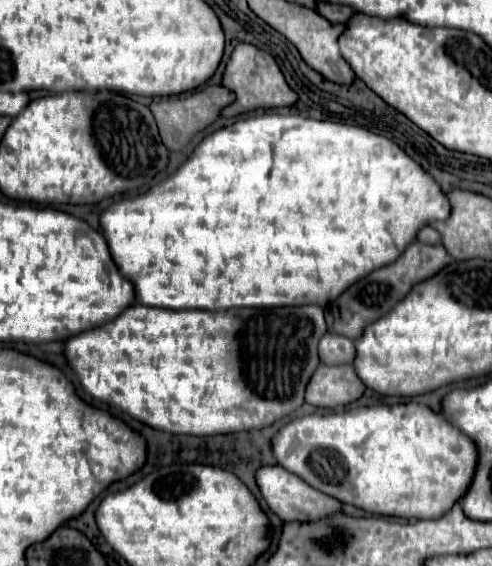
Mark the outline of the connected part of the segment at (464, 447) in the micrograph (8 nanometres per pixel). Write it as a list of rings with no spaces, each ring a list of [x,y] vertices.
[[[410,402],[410,406],[372,406],[296,418],[274,436],[272,450],[280,466],[298,474],[312,488],[318,488],[342,504],[362,508],[364,512],[396,518],[432,520],[432,516],[444,516],[444,512],[468,492],[472,472],[476,472],[476,444],[472,444],[472,438],[446,422],[444,416],[416,402]]]

